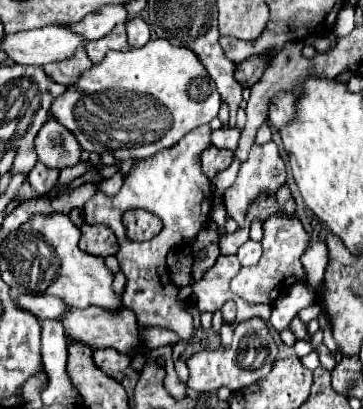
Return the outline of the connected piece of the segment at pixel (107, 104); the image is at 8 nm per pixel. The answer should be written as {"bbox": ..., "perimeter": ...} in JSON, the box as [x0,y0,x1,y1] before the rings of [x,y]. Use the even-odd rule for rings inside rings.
{"bbox":[51,38,221,160],"perimeter":[[[163,38],[149,40],[141,48],[127,52],[109,52],[101,64],[85,72],[75,86],[69,86],[63,96],[51,104],[51,114],[67,130],[75,134],[81,148],[87,152],[111,152],[117,160],[151,158],[163,148],[175,146],[187,132],[201,124],[209,124],[219,112],[221,100],[215,84],[209,80],[201,60],[185,46],[173,46]]]}

